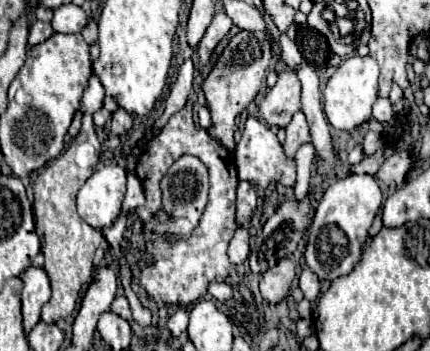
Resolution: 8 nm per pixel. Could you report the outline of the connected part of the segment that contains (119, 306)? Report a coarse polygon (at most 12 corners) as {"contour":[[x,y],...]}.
{"contour":[[117,297],[111,311],[131,321],[129,303],[125,297]]}

